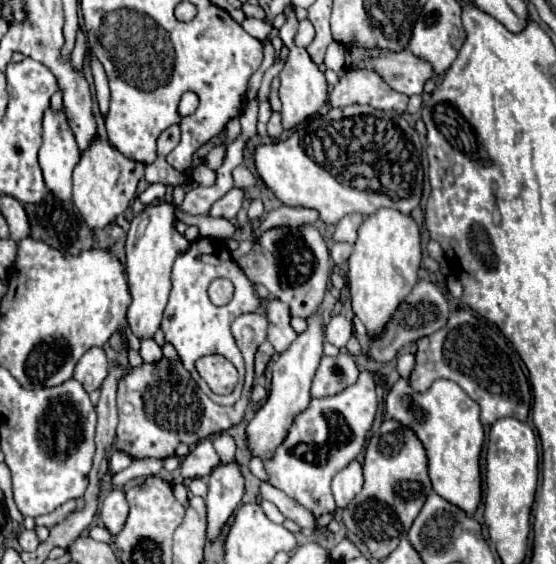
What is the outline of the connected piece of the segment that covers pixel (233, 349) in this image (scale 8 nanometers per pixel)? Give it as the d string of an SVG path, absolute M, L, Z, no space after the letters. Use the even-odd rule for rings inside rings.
M214 238L194 240L194 244L190 244L186 248L186 252L182 252L182 256L178 256L178 260L172 266L172 292L170 292L168 306L164 310L162 332L164 332L166 342L170 342L176 348L184 368L190 372L190 376L196 380L196 384L218 404L234 404L240 398L242 384L244 384L244 360L242 360L242 354L240 354L240 350L236 346L236 340L234 340L234 336L230 332L230 324L240 314L256 312L260 302L262 300L256 296L254 282L248 280L248 276L242 272L242 268L238 268L238 264L232 258L228 246L216 244ZM216 278L228 278L236 288L234 298L222 308L214 306L210 302L210 298L208 298L208 286ZM208 354L220 354L220 356L224 356L226 360L230 360L236 366L238 384L236 384L236 388L234 388L234 392L230 396L214 394L208 388L208 384L204 380L200 380L200 376L198 376L198 372L194 368L194 362L200 356L208 356Z

